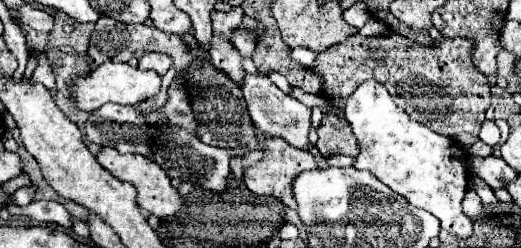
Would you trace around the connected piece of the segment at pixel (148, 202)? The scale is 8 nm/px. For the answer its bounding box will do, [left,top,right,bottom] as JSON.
[96,147,182,217]

